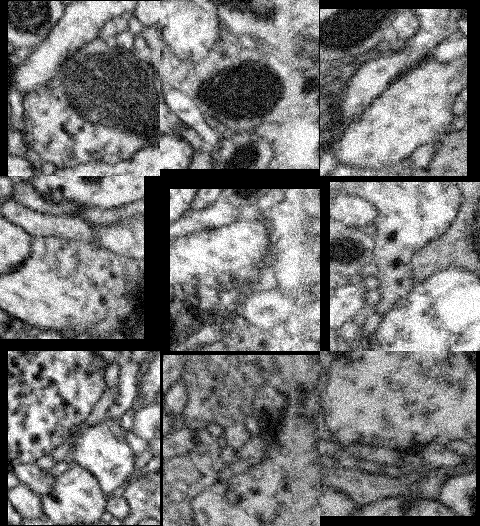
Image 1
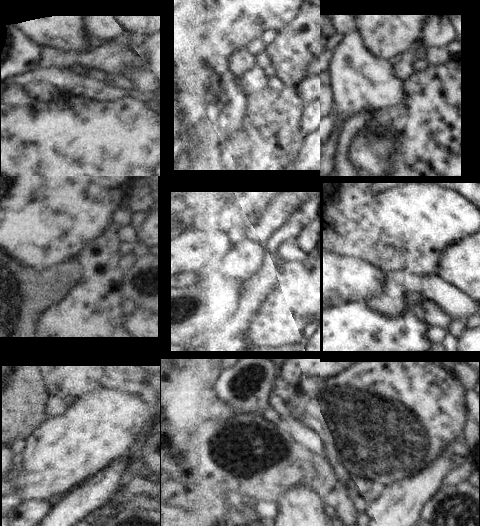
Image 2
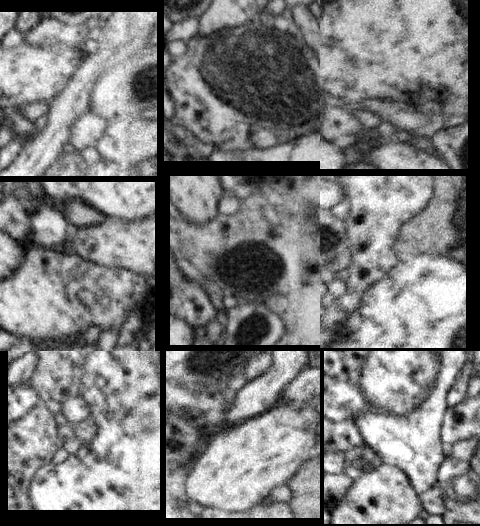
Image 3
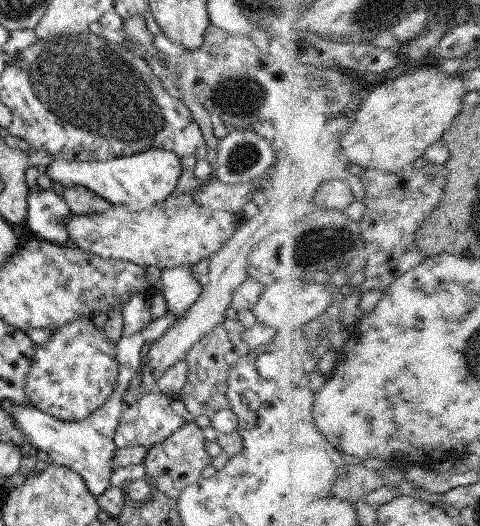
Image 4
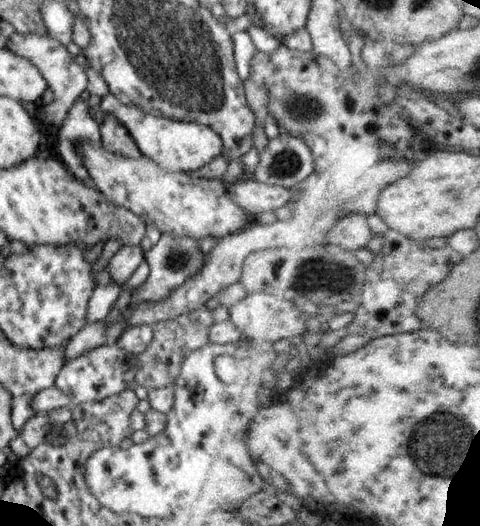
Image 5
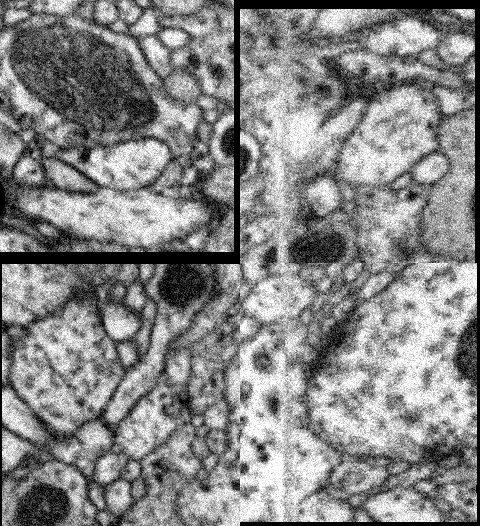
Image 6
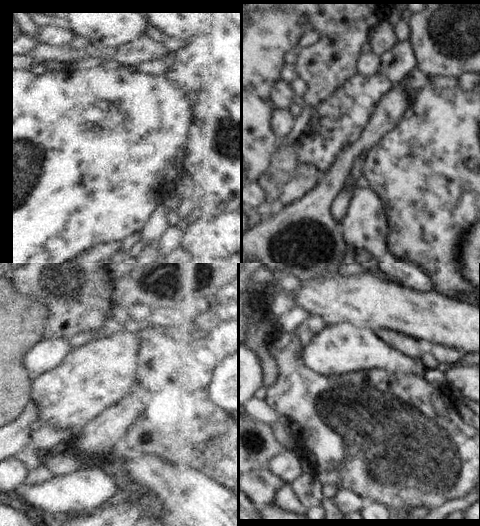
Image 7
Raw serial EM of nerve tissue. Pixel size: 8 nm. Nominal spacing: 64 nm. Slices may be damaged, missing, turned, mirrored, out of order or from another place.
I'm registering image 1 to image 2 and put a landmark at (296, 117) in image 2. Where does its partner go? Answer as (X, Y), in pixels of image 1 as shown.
(192, 394)

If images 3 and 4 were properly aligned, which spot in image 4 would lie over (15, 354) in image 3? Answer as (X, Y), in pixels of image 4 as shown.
(167, 370)

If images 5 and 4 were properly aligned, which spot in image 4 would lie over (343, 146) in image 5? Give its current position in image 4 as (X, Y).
(290, 116)

